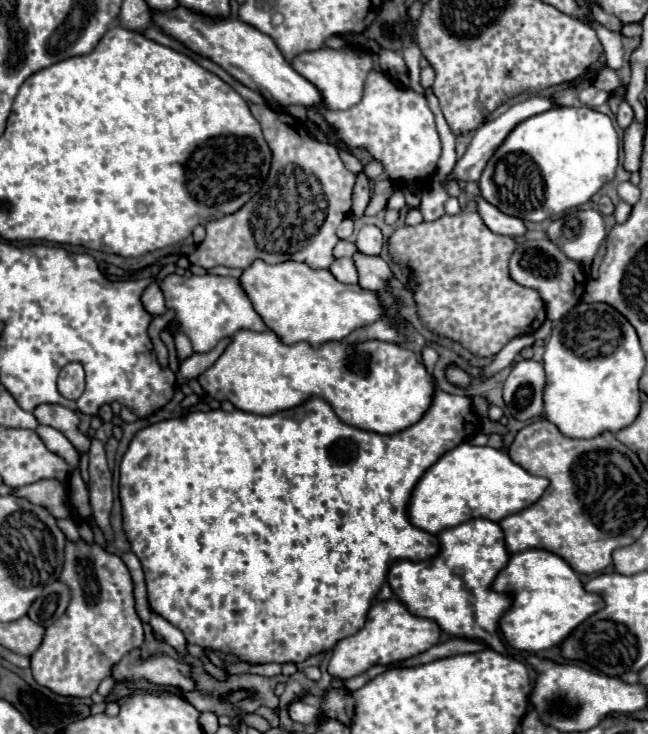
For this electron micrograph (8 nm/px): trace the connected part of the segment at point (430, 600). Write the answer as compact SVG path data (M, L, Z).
M476 518L444 530L438 538L440 552L434 558L424 562L402 560L390 568L388 582L396 598L402 600L412 614L434 620L446 634L482 640L504 654L506 650L498 638L498 622L512 606L512 596L492 590L496 576L510 560L500 524Z

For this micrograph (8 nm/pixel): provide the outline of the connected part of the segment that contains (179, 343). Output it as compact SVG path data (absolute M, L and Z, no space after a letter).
M176 332L174 336L176 336L176 338L174 338L174 342L176 342L176 356L180 358L180 362L184 362L186 358L192 356L192 344L190 344L190 340L184 336L184 332Z

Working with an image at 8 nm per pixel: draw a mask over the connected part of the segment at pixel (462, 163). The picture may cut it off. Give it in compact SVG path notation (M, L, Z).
M534 96L534 98L528 98L528 100L524 100L524 102L518 102L518 104L510 106L502 116L498 116L498 118L486 122L480 130L476 130L476 134L474 134L474 138L472 138L472 142L470 142L466 154L458 160L458 164L454 166L454 172L452 172L450 178L454 178L454 180L464 180L464 182L478 180L480 174L482 174L482 170L484 170L484 166L486 166L486 162L488 162L488 160L492 158L492 154L496 152L496 148L506 140L506 136L508 136L522 120L526 120L526 118L530 118L530 116L536 116L536 114L542 114L542 112L554 108L554 106L556 106L556 100L554 100L552 96Z

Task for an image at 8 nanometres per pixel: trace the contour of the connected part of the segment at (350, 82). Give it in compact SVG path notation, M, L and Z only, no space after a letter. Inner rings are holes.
M350 44L344 48L318 48L312 52L302 52L292 60L292 68L310 80L324 98L324 104L332 110L348 110L360 102L366 74L372 70L372 58L368 52L362 52Z

